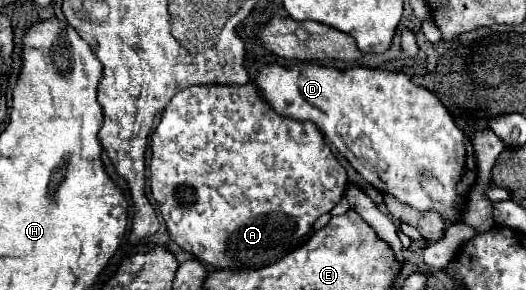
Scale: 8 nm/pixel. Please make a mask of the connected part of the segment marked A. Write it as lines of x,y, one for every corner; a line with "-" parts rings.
248,82
250,86
190,86
180,90
170,104
166,106
160,124
152,132
152,160
150,160
150,190
152,196
160,208
160,214
166,222
170,238
190,252
196,260
200,260
206,266
212,268
228,268
228,270
254,270
262,266
270,266
290,254
292,250
300,248
304,240
310,236
314,222
330,212
342,198
346,188
346,170
338,164
332,150
324,142
324,136
310,124
310,122
298,122
290,118
278,116
260,96
256,86

